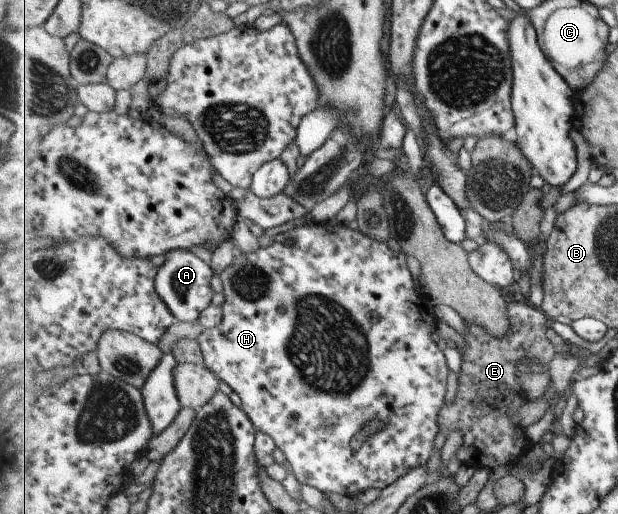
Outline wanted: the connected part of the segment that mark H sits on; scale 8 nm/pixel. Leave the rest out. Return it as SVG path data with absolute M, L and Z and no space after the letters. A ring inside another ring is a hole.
M307 219L304 224L276 235L273 244L267 248L260 248L254 253L237 254L219 278L223 284L223 321L218 327L205 328L198 339L204 355L204 365L240 397L241 408L253 420L258 430L273 438L300 483L320 491L340 493L353 498L368 489L386 489L416 467L426 467L428 459L432 457L438 431L441 431L438 421L441 418L441 409L445 406L448 363L442 351L442 343L432 339L432 333L437 331L438 323L434 314L435 304L412 277L404 252L390 249L386 243L380 243L364 235L362 231L352 230L344 224L314 223ZM288 239L292 240L291 247L284 245ZM372 421L380 421L386 427L370 435L362 449L354 448L353 440L362 431L362 427Z

